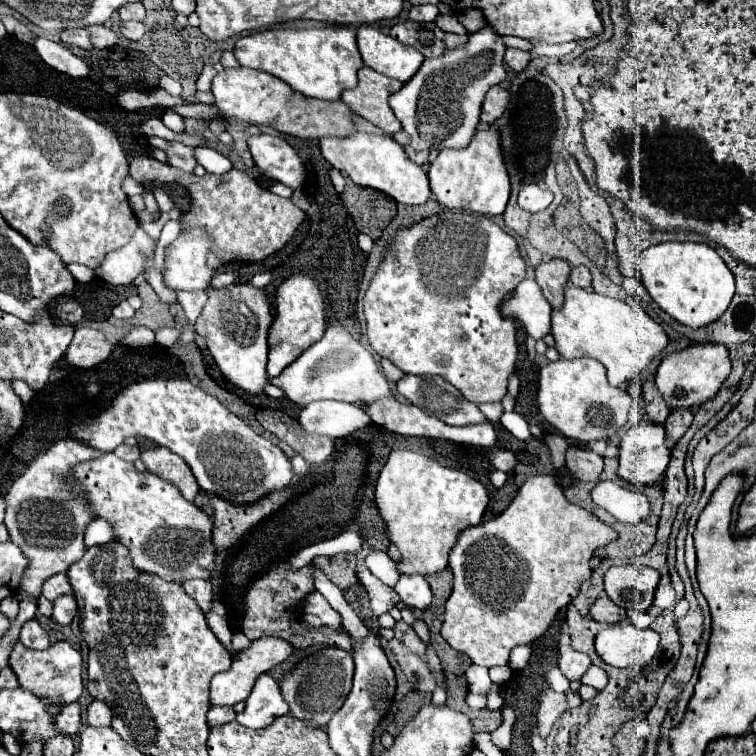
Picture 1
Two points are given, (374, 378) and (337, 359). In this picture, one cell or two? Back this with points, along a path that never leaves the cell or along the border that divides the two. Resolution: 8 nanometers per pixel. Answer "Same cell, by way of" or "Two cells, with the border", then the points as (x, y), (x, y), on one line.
Same cell, by way of (354, 373)

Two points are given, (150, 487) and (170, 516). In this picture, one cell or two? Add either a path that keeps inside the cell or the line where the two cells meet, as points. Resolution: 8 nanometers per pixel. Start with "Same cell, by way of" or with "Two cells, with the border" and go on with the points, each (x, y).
Same cell, by way of (158, 502)

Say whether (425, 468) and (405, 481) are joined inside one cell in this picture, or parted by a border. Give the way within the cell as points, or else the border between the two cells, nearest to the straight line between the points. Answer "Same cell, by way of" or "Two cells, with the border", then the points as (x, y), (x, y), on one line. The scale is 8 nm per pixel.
Same cell, by way of (414, 471)

